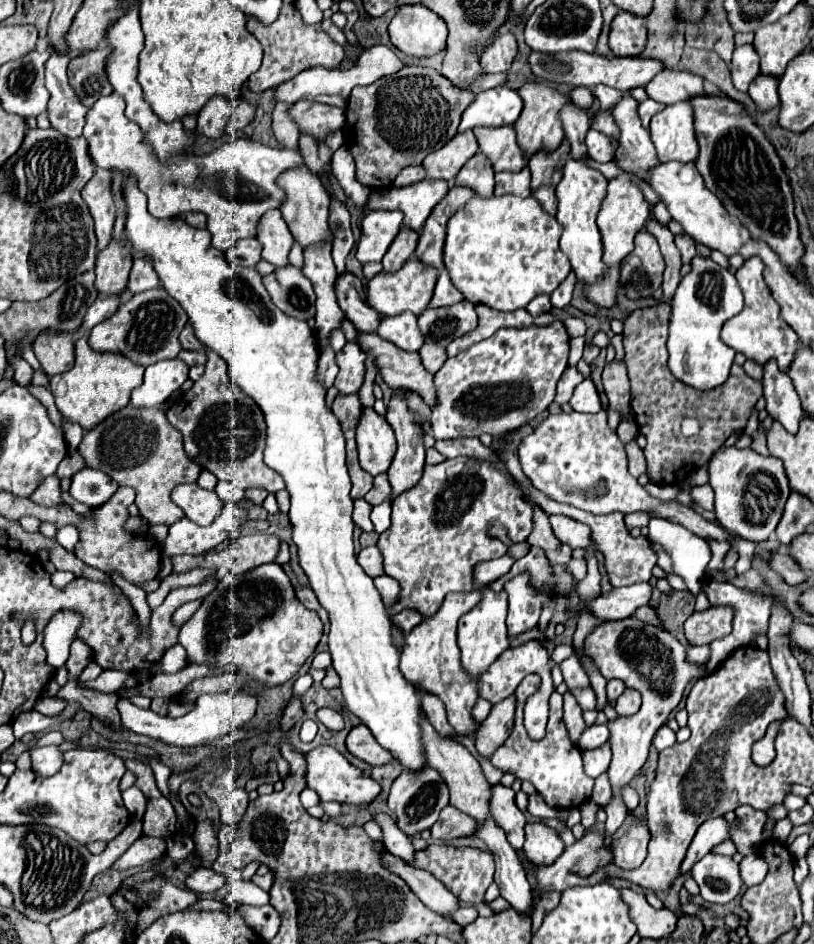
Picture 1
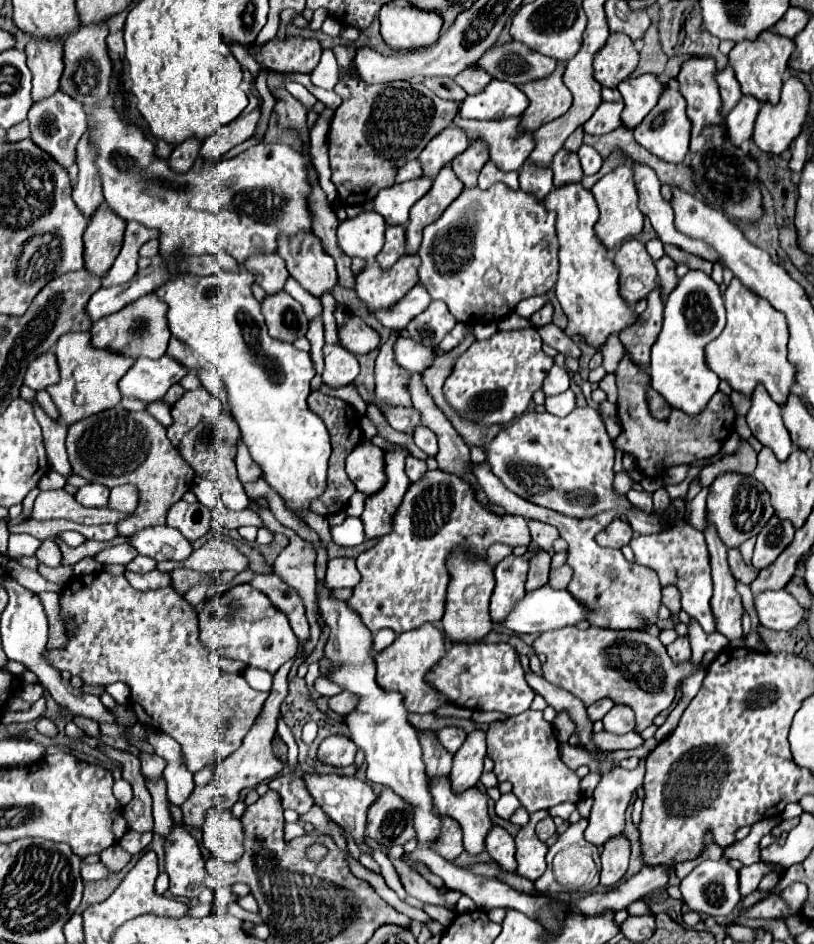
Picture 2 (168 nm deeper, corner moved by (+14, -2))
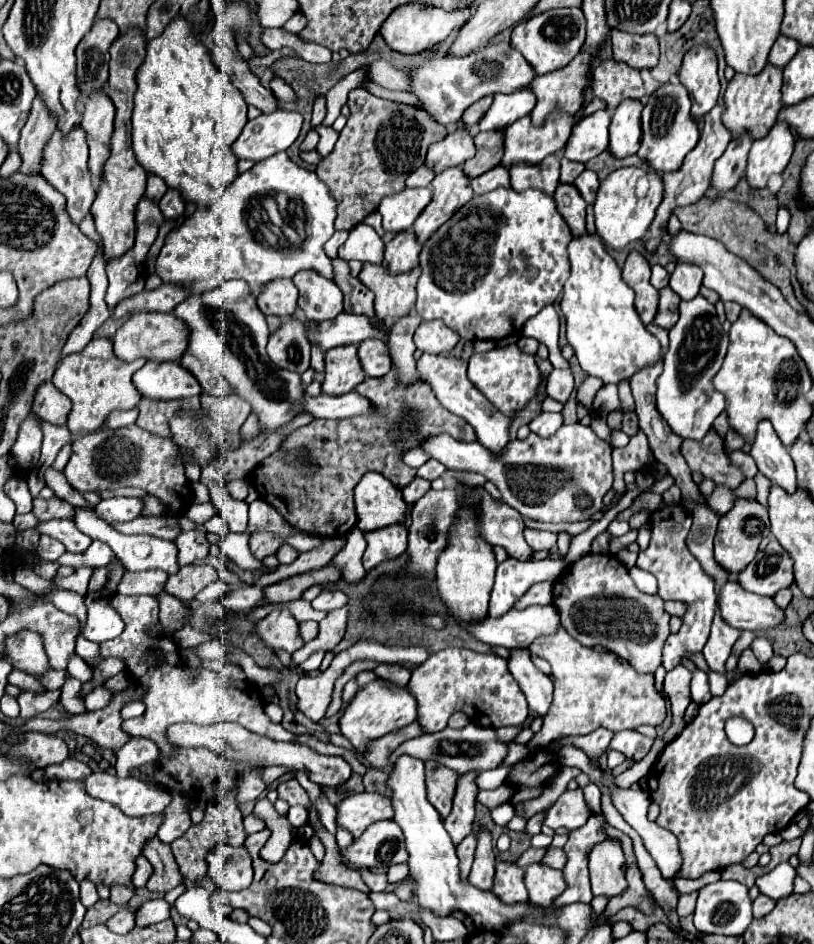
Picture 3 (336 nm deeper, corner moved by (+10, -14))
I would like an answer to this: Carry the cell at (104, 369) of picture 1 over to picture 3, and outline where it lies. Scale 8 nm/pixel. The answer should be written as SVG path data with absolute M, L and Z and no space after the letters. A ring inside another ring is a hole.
M92 339L82 351L64 357L52 377L52 383L64 391L72 401L72 411L68 413L66 427L72 435L86 435L98 431L112 411L134 409L140 401L140 393L132 385L132 375L144 365L144 359L126 363L120 361L112 351L110 339Z

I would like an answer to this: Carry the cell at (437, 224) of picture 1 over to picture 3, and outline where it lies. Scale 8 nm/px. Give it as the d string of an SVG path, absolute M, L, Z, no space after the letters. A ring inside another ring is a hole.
M452 167L436 175L432 181L432 189L432 201L414 223L414 233L420 243L426 243L430 235L436 233L474 195L470 181L460 167Z

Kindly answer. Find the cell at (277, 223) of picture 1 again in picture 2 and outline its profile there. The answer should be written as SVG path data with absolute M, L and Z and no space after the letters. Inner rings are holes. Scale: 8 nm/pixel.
M256 255L256 259L248 259L244 269L256 277L256 283L268 293L280 293L288 279L288 271L284 261L278 255Z

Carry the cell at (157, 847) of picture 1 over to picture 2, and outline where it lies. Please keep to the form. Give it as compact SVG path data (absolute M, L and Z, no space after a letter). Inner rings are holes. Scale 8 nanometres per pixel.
M82 863L82 879L84 881L98 881L98 879L104 879L108 877L108 869L102 865L102 863L96 863L96 865L88 865L88 863Z

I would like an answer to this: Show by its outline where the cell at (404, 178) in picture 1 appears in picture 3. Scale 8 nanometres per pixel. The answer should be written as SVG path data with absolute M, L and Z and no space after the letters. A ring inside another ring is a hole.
M420 167L406 179L406 187L430 187L432 179L434 179L434 171L428 167Z

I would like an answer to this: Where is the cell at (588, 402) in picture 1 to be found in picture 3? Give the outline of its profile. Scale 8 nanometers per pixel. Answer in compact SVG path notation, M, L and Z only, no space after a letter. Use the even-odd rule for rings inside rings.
M540 413L536 419L532 419L530 423L530 431L538 433L538 435L552 435L558 431L558 427L564 423L562 413Z

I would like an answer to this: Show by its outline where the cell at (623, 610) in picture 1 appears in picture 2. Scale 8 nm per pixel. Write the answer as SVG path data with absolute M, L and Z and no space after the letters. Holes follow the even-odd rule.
M544 585L536 591L526 593L520 601L516 601L512 611L502 621L502 625L512 633L522 635L522 633L544 633L552 629L562 629L568 625L576 625L578 621L584 621L584 607L580 607L576 599L568 595L568 591L558 591L558 589L552 589L550 585Z

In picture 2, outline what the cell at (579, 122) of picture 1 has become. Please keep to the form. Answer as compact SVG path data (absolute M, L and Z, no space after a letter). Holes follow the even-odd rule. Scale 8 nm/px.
M560 149L552 159L552 171L554 171L554 189L568 185L568 183L580 183L584 177L582 167L578 163L578 155L570 155L568 151Z

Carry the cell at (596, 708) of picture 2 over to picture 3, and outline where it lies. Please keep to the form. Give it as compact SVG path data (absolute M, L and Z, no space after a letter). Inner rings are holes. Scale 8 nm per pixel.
M598 727L596 731L592 731L592 733L588 733L588 735L582 735L582 737L560 737L560 739L556 739L556 741L558 741L560 747L566 745L566 743L576 745L576 747L580 747L582 751L586 751L588 757L598 759L598 757L608 749L612 735L614 735L612 731L608 731L608 729L604 729L604 727Z

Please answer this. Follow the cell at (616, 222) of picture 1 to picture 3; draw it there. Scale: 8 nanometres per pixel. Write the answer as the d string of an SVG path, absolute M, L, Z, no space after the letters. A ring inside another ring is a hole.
M622 167L610 173L596 193L594 215L596 215L596 231L602 237L604 245L610 249L624 249L628 243L642 239L656 217L656 207L662 203L662 183L654 171L644 171L640 167ZM640 177L648 177L648 191L644 197L636 195L636 181Z

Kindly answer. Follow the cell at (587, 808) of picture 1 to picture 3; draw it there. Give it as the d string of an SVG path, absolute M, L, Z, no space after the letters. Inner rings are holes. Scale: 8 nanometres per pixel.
M528 848L522 856L515 862L519 867L524 868L532 863L540 862L548 848Z

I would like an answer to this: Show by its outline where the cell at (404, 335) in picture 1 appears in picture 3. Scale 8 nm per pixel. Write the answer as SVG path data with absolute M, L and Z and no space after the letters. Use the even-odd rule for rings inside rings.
M424 353L418 359L418 377L432 387L432 391L434 391L434 395L440 401L442 407L446 407L448 411L464 417L476 429L478 441L486 449L490 449L490 451L502 451L506 447L506 443L510 441L510 437L508 437L510 421L502 413L498 413L488 403L488 399L470 383L470 379L466 377L466 363L462 359L452 359L452 357L446 357L446 355Z

